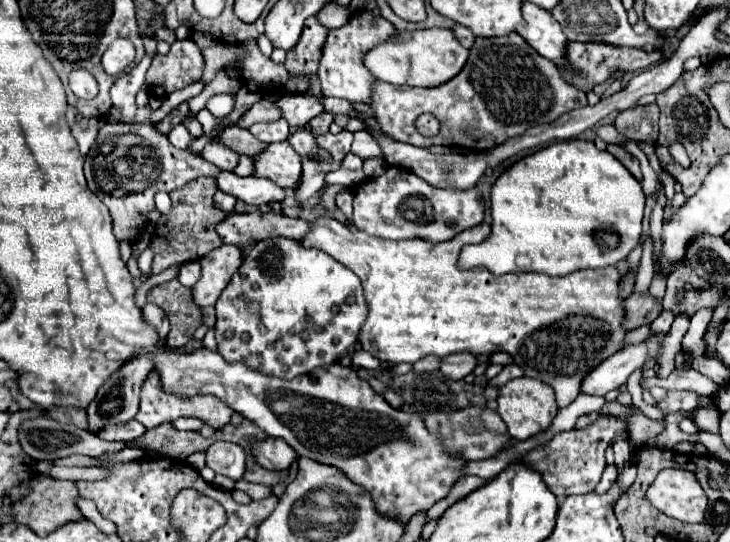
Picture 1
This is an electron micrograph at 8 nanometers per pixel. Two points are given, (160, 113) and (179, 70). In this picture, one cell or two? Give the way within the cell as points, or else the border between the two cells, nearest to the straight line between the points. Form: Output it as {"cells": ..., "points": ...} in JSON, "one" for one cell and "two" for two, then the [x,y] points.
{"cells":"two","points":[[162,99],[165,99],[175,91],[182,90],[185,87],[189,86],[190,84],[193,84],[201,80]]}

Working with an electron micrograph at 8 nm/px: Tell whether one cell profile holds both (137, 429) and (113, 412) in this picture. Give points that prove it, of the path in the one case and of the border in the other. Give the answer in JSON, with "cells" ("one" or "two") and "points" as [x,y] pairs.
{"cells":"two","points":[[97,433],[100,429],[104,429],[105,426],[122,425],[125,422],[128,422],[129,420],[135,419]]}

